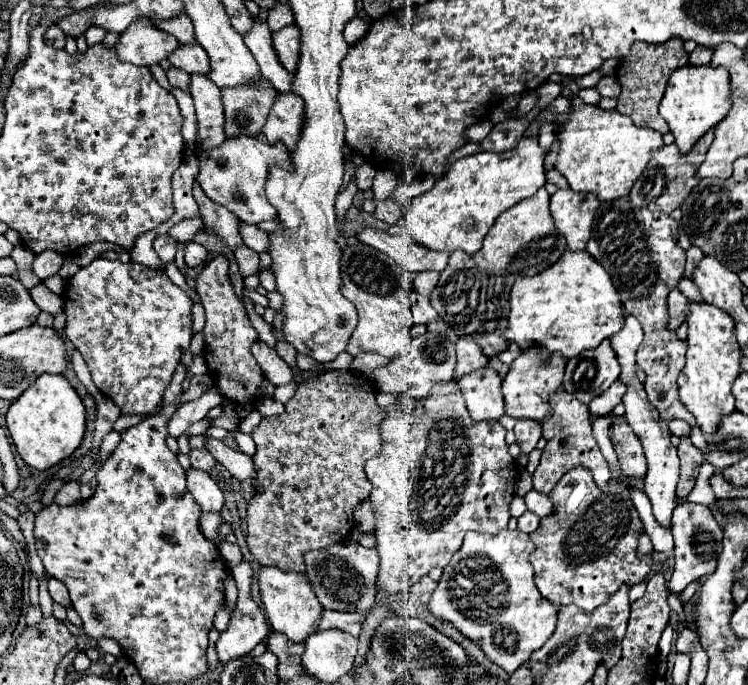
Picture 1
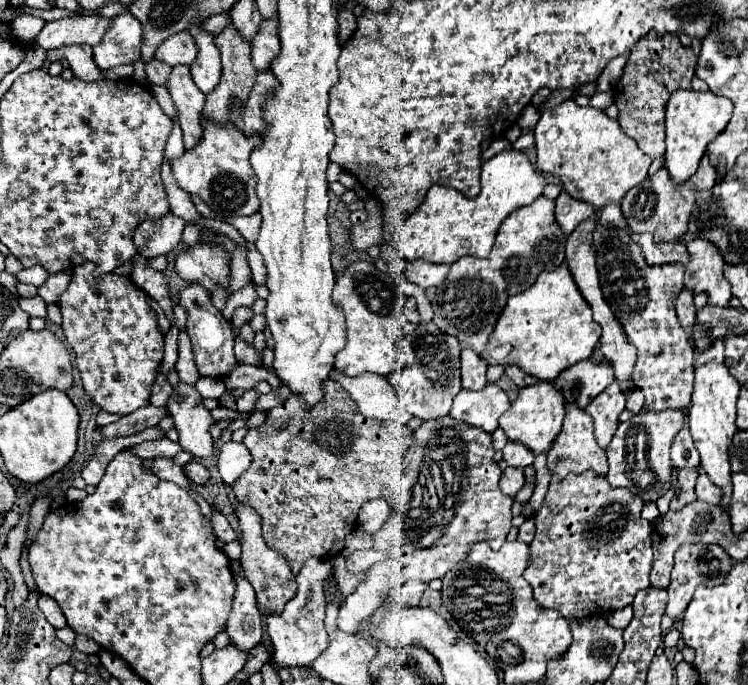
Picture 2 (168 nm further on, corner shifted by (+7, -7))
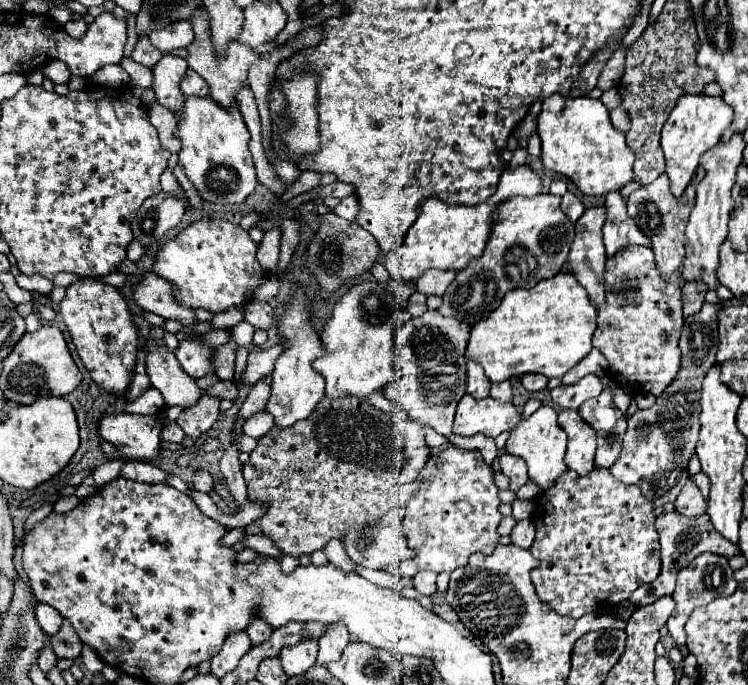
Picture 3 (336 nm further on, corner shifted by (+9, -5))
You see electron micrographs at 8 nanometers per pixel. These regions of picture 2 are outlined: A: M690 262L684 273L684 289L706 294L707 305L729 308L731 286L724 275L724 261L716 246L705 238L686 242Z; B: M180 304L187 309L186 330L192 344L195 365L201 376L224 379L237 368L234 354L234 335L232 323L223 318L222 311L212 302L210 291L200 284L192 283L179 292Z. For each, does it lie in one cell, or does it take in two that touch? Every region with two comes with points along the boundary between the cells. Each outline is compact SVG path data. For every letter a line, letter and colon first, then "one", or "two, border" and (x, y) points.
A: one
B: one

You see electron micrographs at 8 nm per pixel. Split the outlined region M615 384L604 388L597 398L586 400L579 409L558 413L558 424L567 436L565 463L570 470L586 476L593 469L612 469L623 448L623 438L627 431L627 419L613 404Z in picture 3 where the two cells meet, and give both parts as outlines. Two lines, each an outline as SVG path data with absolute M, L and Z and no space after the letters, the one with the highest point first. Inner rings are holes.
M615 384L604 388L597 398L586 400L578 415L596 433L596 454L594 469L612 469L623 448L623 438L627 431L627 419L613 404Z
M577 409L558 413L558 424L567 436L565 463L570 470L586 476L594 469L596 433L581 419Z

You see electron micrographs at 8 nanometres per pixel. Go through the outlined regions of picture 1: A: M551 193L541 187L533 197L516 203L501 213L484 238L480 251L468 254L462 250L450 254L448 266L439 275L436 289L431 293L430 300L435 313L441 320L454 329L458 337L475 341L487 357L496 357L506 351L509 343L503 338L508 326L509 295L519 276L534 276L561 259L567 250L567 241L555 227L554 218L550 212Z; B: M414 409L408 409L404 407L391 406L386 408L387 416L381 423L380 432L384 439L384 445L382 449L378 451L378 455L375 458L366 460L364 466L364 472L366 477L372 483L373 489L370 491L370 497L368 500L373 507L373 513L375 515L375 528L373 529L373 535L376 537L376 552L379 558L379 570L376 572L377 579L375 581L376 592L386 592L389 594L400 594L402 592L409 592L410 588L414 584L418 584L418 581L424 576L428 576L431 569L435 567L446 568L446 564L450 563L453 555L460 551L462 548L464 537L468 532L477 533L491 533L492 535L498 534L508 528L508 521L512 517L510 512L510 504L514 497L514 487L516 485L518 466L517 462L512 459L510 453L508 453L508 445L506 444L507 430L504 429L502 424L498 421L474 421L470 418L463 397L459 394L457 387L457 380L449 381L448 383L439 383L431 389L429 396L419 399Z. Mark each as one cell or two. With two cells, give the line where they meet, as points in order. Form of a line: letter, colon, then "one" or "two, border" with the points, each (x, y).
A: one
B: one

